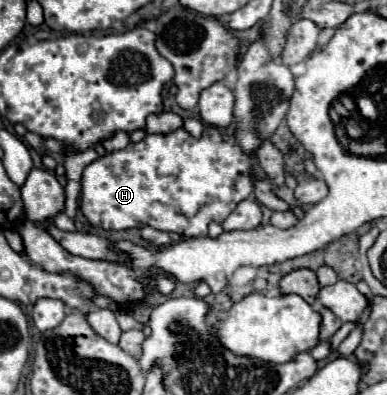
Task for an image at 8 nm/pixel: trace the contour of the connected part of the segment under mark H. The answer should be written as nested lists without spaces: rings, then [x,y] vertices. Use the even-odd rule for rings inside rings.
[[[205,127],[203,137],[195,139],[185,129],[171,133],[145,135],[139,143],[129,143],[121,151],[113,151],[99,157],[85,167],[81,175],[81,203],[85,219],[93,227],[101,229],[133,229],[133,227],[153,227],[159,231],[179,233],[183,237],[205,237],[207,225],[211,221],[223,223],[225,217],[253,193],[251,183],[251,161],[233,141],[225,141],[217,127]]]

